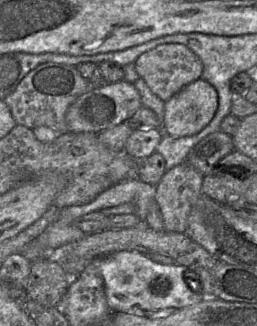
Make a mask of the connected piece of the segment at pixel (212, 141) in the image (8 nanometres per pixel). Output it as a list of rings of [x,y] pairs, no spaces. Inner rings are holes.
[[[218,131],[209,134],[196,144],[187,155],[185,162],[202,176],[207,176],[215,173],[218,161],[234,149],[232,137]]]

